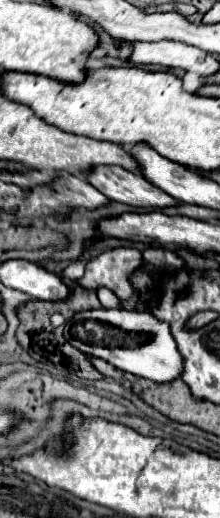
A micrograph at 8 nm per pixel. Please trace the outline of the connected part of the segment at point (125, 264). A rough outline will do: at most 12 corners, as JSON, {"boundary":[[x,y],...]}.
{"boundary":[[114,248],[88,262],[78,284],[132,298],[138,248]]}

